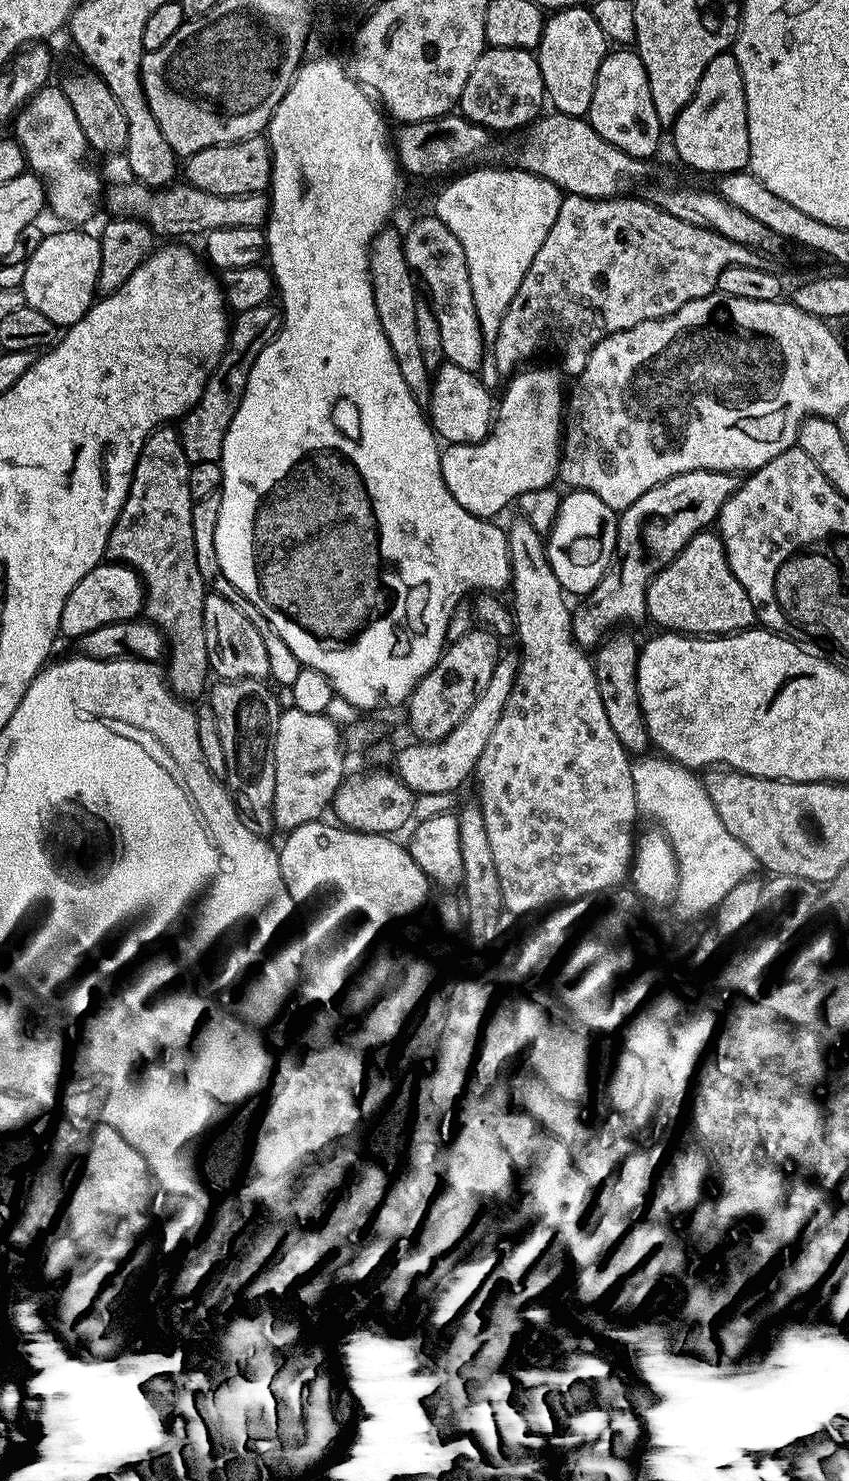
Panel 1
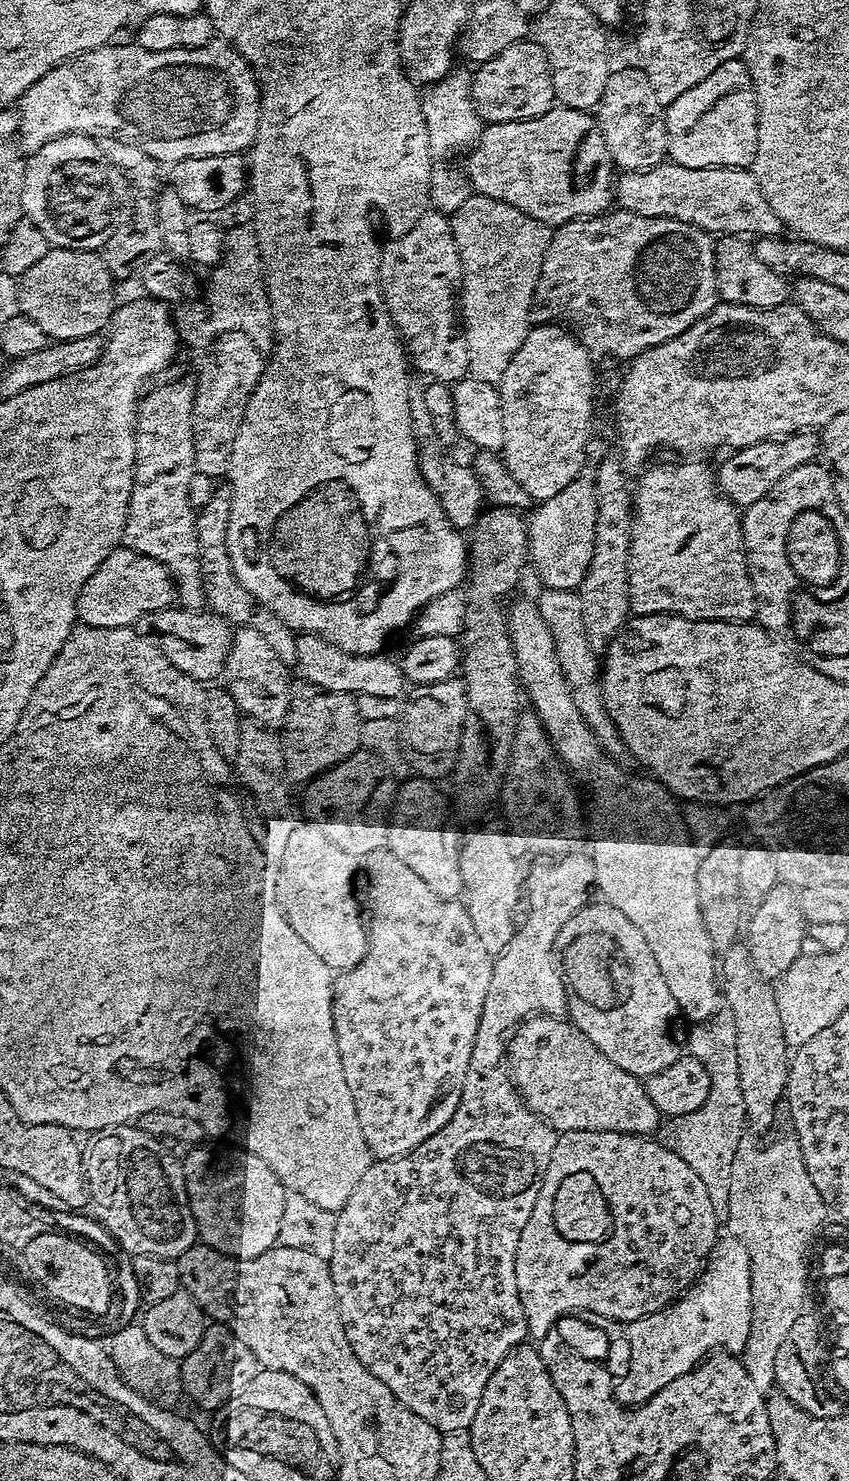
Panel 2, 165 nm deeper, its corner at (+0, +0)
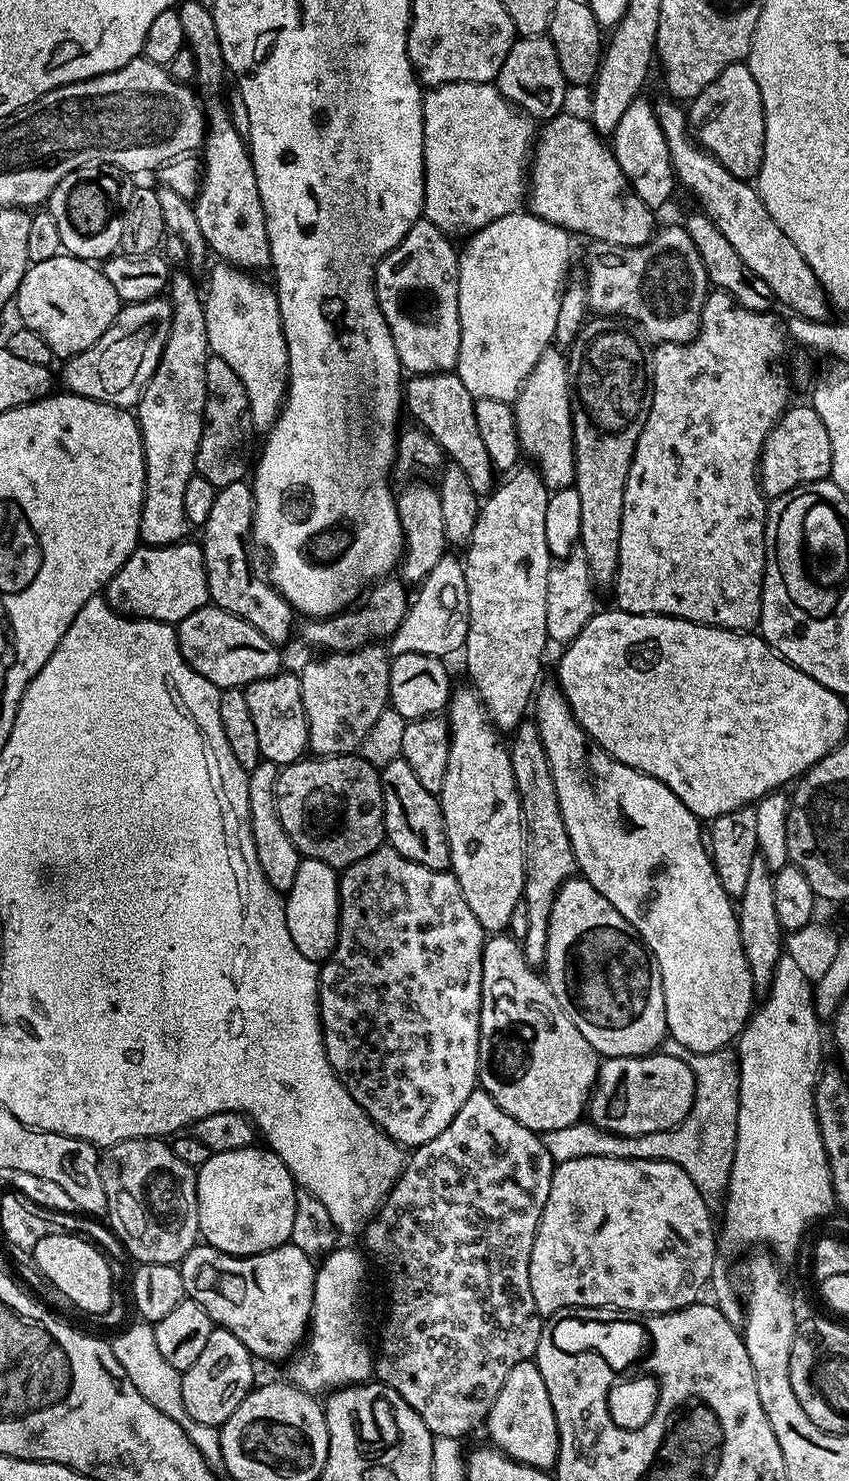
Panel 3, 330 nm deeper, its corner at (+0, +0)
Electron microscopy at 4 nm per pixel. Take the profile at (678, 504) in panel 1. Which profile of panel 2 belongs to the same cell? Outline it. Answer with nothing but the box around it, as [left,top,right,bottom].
[715,431,822,509]

